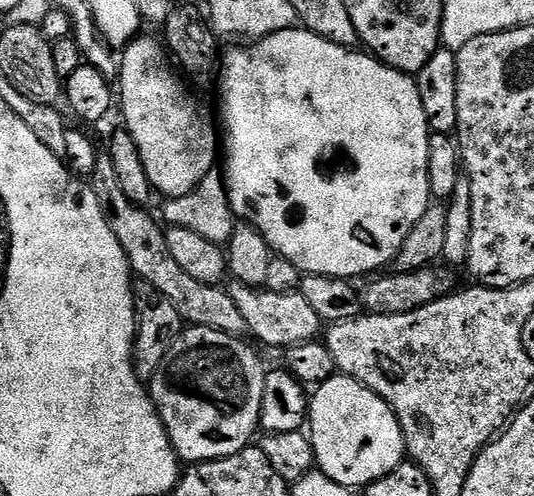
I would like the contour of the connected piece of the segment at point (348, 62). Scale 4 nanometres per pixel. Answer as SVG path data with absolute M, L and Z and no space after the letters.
M295 29L295 30L289 30L289 31L282 31L282 32L276 32L276 34L274 34L274 35L268 35L268 36L266 36L266 37L264 37L264 38L261 38L261 39L257 39L257 40L255 40L255 42L253 42L253 43L252 43L252 44L251 44L251 45L248 45L248 46L250 46L250 47L248 47L248 48L244 48L244 47L236 47L236 48L234 48L234 49L233 49L233 51L228 51L228 52L226 52L226 53L225 53L225 55L224 55L224 52L223 52L223 55L222 55L222 66L221 66L221 67L220 67L220 68L219 68L219 71L218 71L218 83L219 83L219 79L220 79L220 119L221 119L221 120L220 120L220 119L219 119L219 122L220 122L220 123L221 123L221 124L222 124L222 127L223 127L223 123L222 123L222 122L224 122L224 127L225 127L225 129L226 129L226 130L228 130L228 136L226 136L226 137L225 137L225 139L224 139L224 136L223 136L223 139L222 139L222 174L223 174L223 176L224 176L224 184L225 184L225 185L227 185L227 186L228 186L228 200L229 200L229 201L230 201L230 205L231 205L231 206L232 206L232 213L233 213L233 215L235 215L235 216L236 216L236 218L237 218L237 220L240 220L240 221L243 221L243 222L245 222L245 223L251 223L251 224L252 224L252 226L253 226L253 227L257 227L257 229L258 229L258 230L259 230L259 231L261 231L261 233L263 233L263 234L264 234L264 236L265 236L265 237L266 237L266 241L267 241L267 242L268 242L268 243L269 243L269 244L270 244L270 245L271 245L271 247L272 247L272 249L273 249L273 252L275 252L275 254L276 254L276 255L277 255L277 256L279 256L279 258L281 258L281 259L285 259L285 260L286 260L286 261L290 261L290 262L291 262L291 263L293 263L293 265L295 265L295 267L296 267L296 268L298 268L298 269L299 269L299 271L301 271L301 273L303 273L303 274L304 274L304 275L305 275L305 276L307 276L307 275L325 275L325 276L326 276L326 277L328 277L328 278L332 278L332 279L345 279L345 280L349 280L349 281L352 281L352 280L355 280L355 278L354 278L354 277L355 277L355 275L364 275L364 276L363 276L363 277L368 277L368 276L371 276L371 275L372 275L372 274L373 274L373 273L376 273L376 272L379 272L379 271L380 271L380 270L381 270L381 269L384 269L384 268L380 268L380 269L379 269L379 267L384 267L384 266L386 266L386 265L387 265L387 263L388 263L388 266L389 266L389 264L391 264L391 263L392 263L392 262L393 262L393 260L395 260L395 257L396 257L396 254L397 254L397 253L398 253L398 252L399 252L399 251L400 251L400 250L401 250L401 249L402 249L402 245L403 245L403 244L404 244L404 242L405 242L405 241L406 241L406 237L410 237L410 229L414 229L414 225L418 225L418 221L419 221L419 220L420 220L420 218L422 218L422 213L426 213L426 209L427 209L427 208L428 208L428 206L429 206L429 205L430 205L430 200L431 200L431 199L432 199L432 194L431 194L431 193L430 193L430 181L429 181L429 180L428 180L428 136L429 136L429 134L430 134L430 132L429 132L429 130L428 130L428 122L427 122L427 121L426 121L426 113L422 113L422 97L418 97L418 89L417 89L417 88L416 88L416 81L415 81L415 78L413 78L413 76L411 76L411 75L406 75L406 74L404 74L404 72L403 72L403 71L396 71L396 70L395 70L395 69L393 69L393 68L392 68L392 67L387 67L387 66L386 66L386 64L384 64L384 63L382 63L382 62L380 62L380 60L379 60L379 59L377 59L377 58L375 58L375 57L373 57L373 56L372 56L372 55L371 55L371 54L368 54L368 53L365 53L365 52L364 52L364 51L363 51L363 50L360 50L360 49L349 49L349 48L346 48L346 47L339 47L339 46L338 46L338 45L334 45L334 44L333 44L333 43L331 43L331 42L330 42L330 41L326 41L326 40L325 40L325 39L323 39L323 38L322 38L322 37L318 37L318 36L317 36L317 35L316 35L316 34L315 34L315 33L314 33L314 32L312 32L312 31L309 31L309 30L307 30L307 29Z

